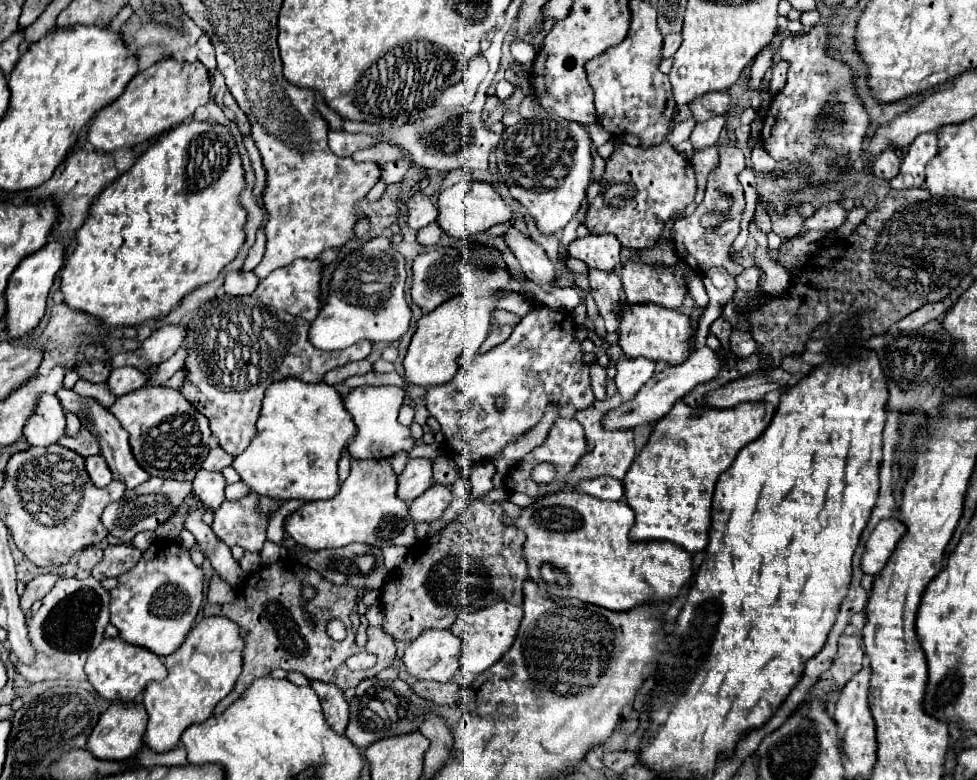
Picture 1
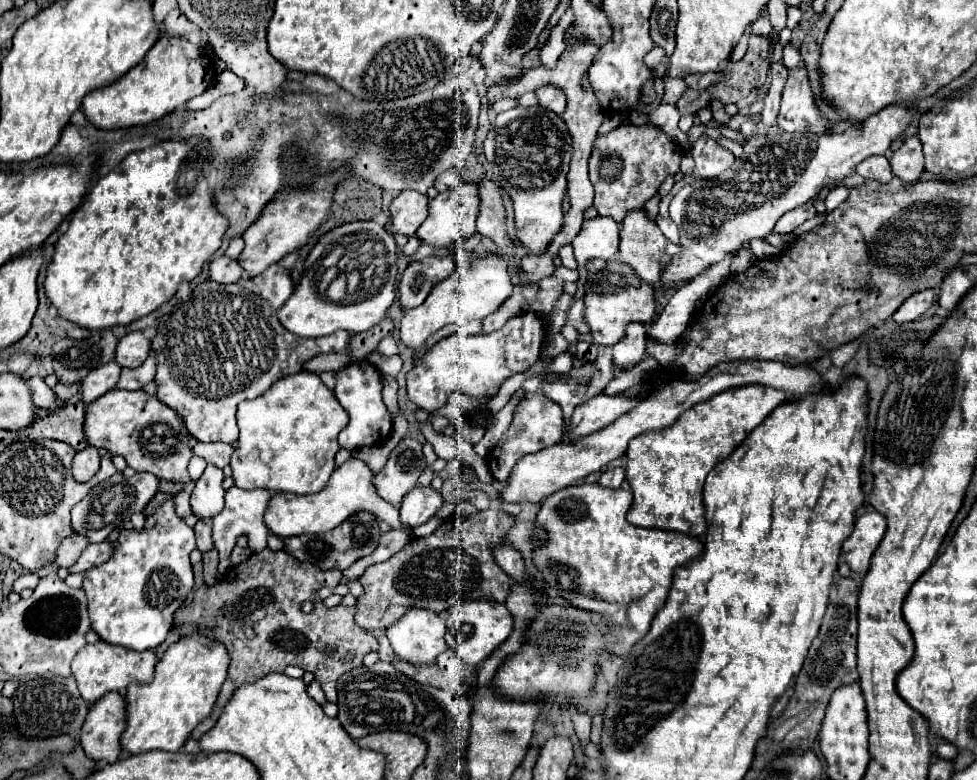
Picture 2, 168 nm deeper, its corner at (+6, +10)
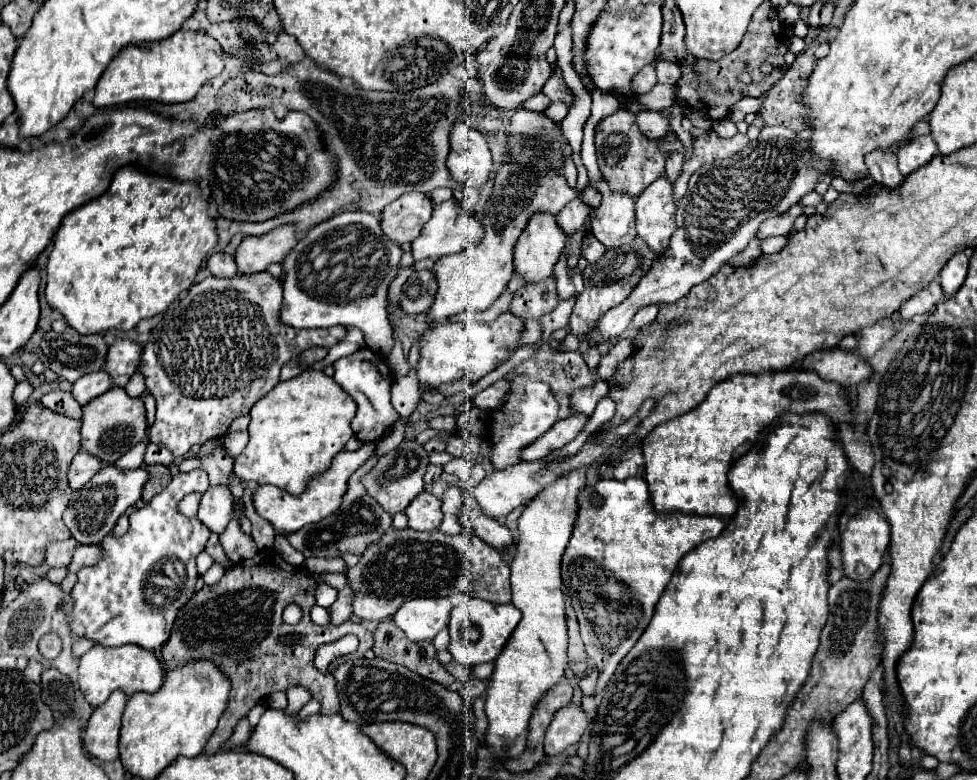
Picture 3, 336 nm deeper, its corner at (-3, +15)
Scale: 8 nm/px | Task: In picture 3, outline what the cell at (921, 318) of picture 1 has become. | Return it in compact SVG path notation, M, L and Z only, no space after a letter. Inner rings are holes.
M934 279L926 287L922 287L914 297L910 297L908 301L902 303L900 315L902 315L902 319L912 319L914 315L930 313L942 299L944 299L944 291L942 291L940 283Z

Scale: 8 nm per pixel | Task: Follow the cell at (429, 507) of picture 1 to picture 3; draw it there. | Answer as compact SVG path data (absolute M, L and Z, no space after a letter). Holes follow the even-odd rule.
M420 493L406 509L408 515L408 527L416 531L434 531L442 523L442 511L440 511L440 499L430 493Z

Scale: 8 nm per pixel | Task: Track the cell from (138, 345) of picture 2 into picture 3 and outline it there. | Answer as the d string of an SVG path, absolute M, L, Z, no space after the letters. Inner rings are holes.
M118 339L110 345L104 371L112 377L114 387L122 387L122 389L126 387L128 379L136 373L140 355L142 355L142 345L138 341Z

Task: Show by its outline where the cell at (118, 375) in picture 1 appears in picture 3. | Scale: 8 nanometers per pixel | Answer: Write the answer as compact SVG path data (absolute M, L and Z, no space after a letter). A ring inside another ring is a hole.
M96 371L96 373L88 373L88 375L80 377L78 381L74 381L70 393L80 405L86 405L88 401L106 393L110 387L112 387L110 377L104 371Z

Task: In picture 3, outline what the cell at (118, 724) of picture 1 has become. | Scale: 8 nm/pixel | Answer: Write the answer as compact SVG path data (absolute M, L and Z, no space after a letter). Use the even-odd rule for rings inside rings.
M116 691L102 707L94 709L92 717L88 719L84 731L84 749L100 761L118 759L118 733L124 705L126 695Z

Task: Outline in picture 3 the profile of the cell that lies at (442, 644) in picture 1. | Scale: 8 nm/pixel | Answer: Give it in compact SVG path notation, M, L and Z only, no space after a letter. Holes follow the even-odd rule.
M418 597L406 601L396 613L394 621L404 635L414 641L432 641L450 621L452 603L448 597Z

